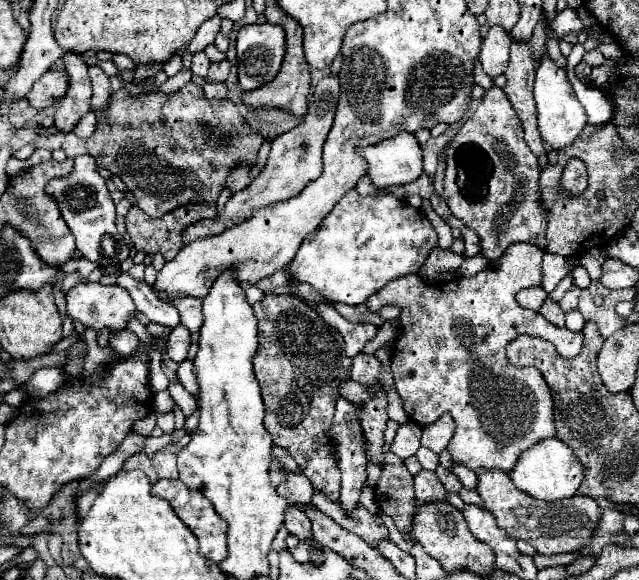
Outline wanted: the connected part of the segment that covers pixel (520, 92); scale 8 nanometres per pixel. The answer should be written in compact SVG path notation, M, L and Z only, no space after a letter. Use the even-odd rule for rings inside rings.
M512 42L510 48L510 62L504 72L506 86L504 92L516 110L516 116L522 122L524 128L524 140L530 146L530 150L540 156L544 154L544 144L540 140L540 132L536 128L536 104L532 96L532 84L534 84L534 72L538 62L530 58L530 46L528 42Z

